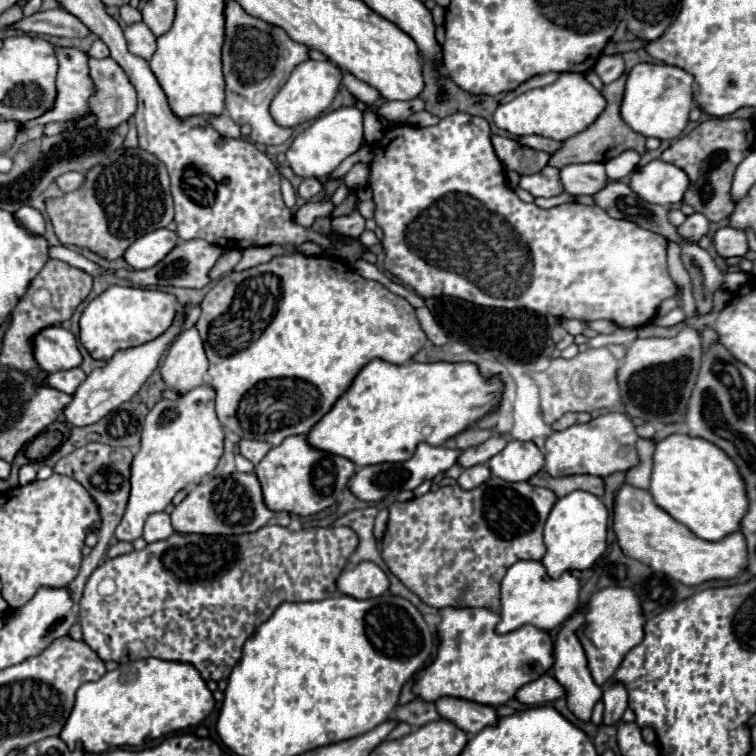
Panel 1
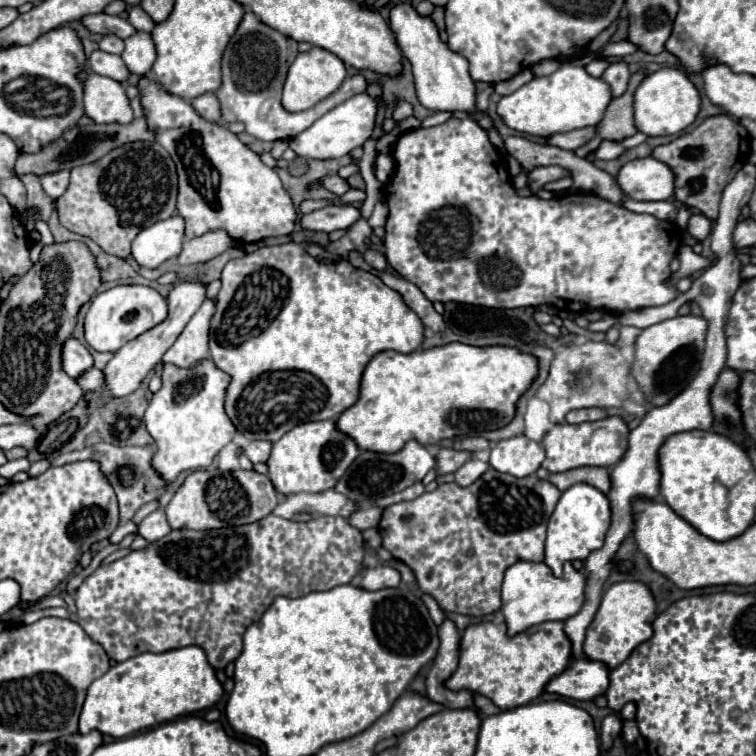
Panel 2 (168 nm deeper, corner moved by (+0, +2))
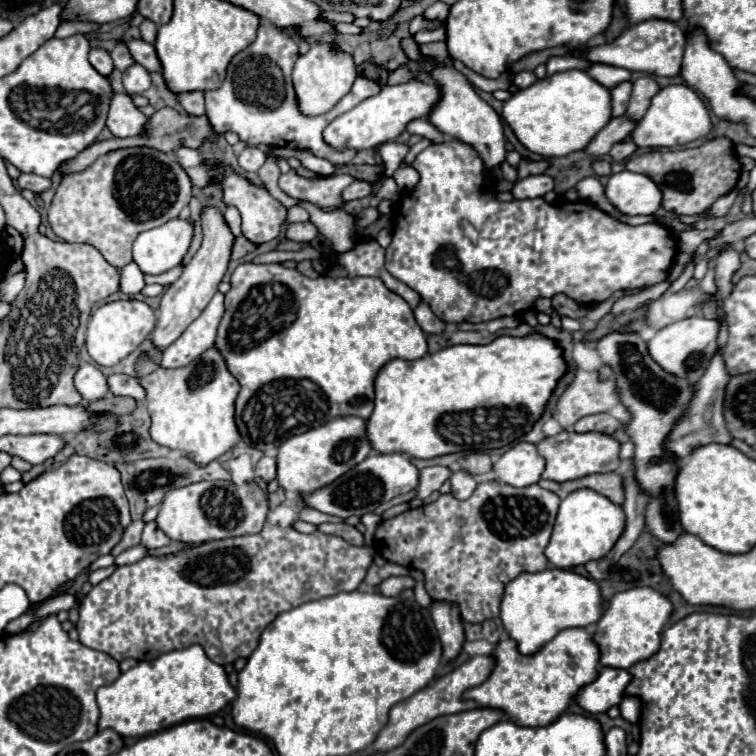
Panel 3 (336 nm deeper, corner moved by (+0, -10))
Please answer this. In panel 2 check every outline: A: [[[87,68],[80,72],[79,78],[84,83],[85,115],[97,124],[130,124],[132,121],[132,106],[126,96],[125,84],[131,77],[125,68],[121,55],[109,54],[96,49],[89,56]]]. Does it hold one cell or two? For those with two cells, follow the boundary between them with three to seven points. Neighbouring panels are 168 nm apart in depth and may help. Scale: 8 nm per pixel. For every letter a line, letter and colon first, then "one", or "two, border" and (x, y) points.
A: two, border (87, 67), (99, 75), (108, 75), (124, 84)

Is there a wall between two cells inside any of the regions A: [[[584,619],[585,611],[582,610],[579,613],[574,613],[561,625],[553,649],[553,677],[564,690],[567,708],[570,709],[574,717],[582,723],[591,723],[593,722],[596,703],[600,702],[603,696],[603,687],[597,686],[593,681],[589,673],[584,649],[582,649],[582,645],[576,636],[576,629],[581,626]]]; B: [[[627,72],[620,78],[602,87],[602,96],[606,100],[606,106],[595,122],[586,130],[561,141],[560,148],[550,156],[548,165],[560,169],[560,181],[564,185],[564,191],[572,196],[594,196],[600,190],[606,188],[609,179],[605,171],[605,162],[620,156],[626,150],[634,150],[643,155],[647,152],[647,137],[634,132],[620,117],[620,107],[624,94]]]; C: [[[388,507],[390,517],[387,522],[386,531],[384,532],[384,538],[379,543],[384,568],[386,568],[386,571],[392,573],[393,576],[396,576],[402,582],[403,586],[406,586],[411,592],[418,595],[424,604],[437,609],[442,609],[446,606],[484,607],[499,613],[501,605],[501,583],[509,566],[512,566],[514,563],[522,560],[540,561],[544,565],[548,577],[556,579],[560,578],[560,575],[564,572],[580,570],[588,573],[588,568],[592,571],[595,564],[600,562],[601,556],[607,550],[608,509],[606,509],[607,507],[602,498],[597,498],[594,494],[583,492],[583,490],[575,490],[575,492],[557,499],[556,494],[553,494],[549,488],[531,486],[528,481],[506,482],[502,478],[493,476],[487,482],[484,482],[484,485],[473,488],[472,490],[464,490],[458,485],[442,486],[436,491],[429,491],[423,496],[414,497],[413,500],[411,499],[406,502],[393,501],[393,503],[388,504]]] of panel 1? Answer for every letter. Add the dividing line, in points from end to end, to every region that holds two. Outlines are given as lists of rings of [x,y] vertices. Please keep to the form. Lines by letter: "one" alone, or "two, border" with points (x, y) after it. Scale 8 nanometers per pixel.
A: one
B: two, border (604, 163), (599, 161), (571, 163), (564, 165), (560, 169)
C: two, border (557, 499), (547, 513), (543, 525), (542, 540), (545, 551), (538, 560)

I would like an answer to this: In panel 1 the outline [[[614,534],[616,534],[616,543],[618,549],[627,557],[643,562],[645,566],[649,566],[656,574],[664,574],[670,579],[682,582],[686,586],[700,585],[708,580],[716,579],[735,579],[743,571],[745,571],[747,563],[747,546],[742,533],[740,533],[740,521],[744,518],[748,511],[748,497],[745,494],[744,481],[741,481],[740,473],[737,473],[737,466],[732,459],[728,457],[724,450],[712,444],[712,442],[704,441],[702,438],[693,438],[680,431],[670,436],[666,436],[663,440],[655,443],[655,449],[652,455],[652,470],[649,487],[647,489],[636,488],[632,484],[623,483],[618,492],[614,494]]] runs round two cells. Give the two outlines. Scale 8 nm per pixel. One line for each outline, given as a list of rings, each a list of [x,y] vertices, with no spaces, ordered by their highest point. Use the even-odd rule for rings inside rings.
[[[680,431],[655,443],[651,479],[647,490],[660,509],[665,510],[665,513],[670,514],[677,522],[687,526],[697,538],[706,541],[718,541],[727,534],[739,531],[740,521],[746,515],[749,506],[744,481],[741,481],[736,464],[724,453],[724,450],[713,445],[712,442],[690,437]]]
[[[628,483],[618,488],[613,504],[613,531],[618,549],[627,557],[643,562],[656,574],[664,574],[686,586],[696,586],[708,580],[735,579],[745,571],[747,546],[740,531],[727,534],[718,541],[697,538],[687,526],[660,509],[647,489]]]

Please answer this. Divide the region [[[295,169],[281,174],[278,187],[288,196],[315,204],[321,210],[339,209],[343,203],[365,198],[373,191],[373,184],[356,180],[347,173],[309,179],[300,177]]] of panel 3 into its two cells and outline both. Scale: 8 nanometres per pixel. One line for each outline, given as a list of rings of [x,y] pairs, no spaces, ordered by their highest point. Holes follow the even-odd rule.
[[[295,169],[281,174],[278,187],[288,196],[315,204],[321,210],[339,209],[342,203],[341,194],[354,182],[354,177],[347,173],[336,172],[335,175],[309,179],[300,177]]]
[[[354,179],[354,182],[347,186],[341,194],[342,203],[356,201],[356,199],[365,198],[373,191],[373,184]]]

